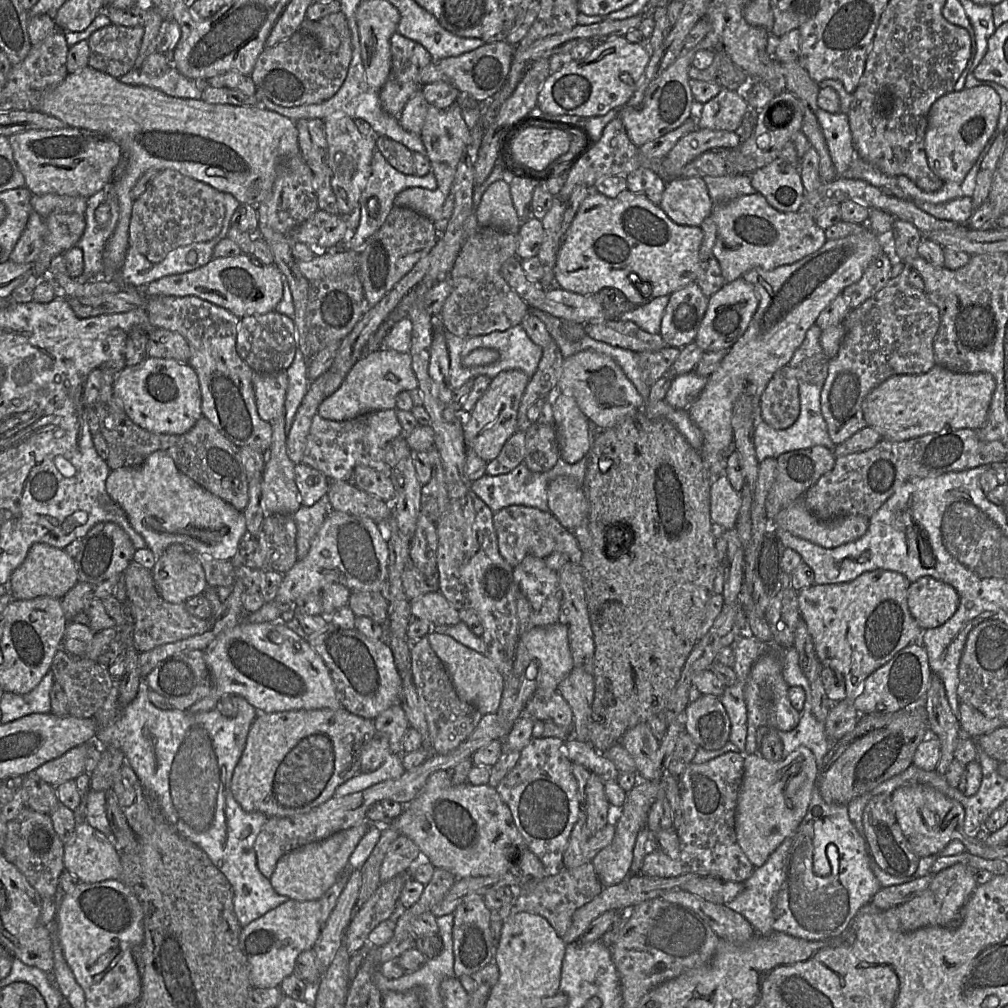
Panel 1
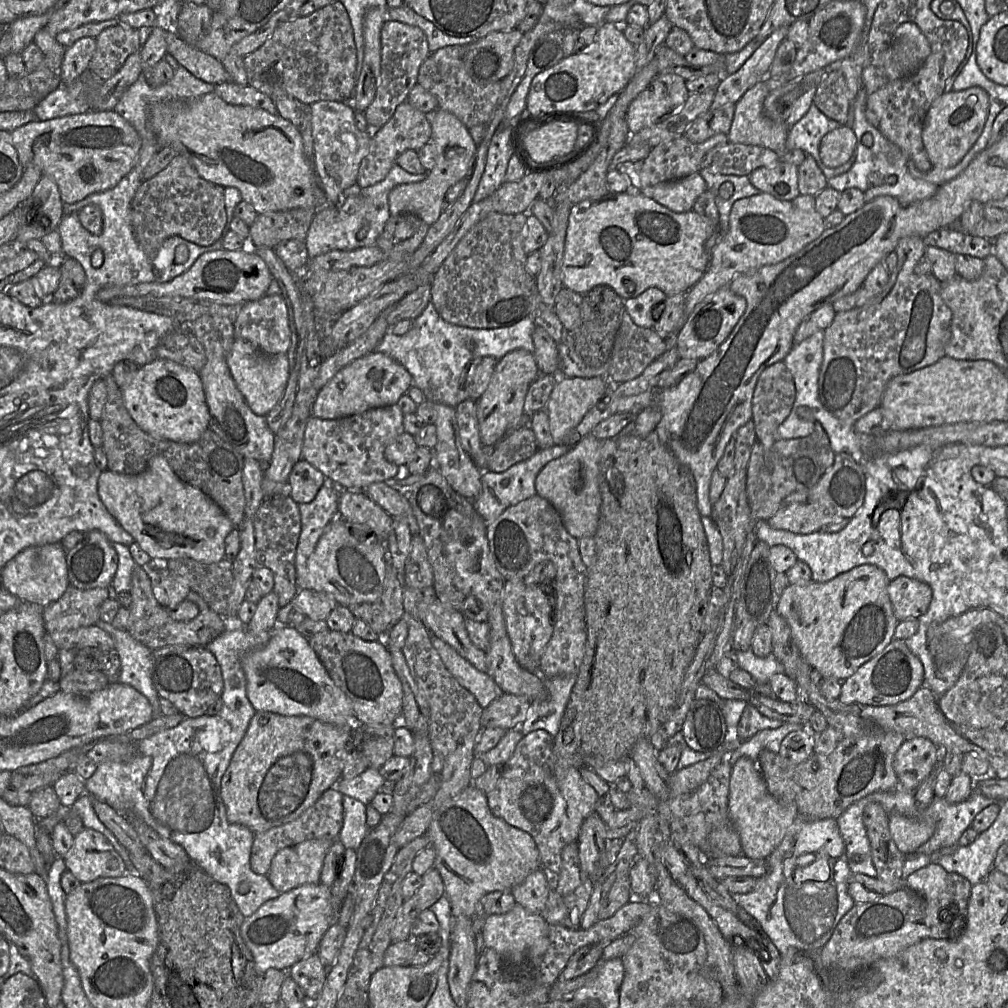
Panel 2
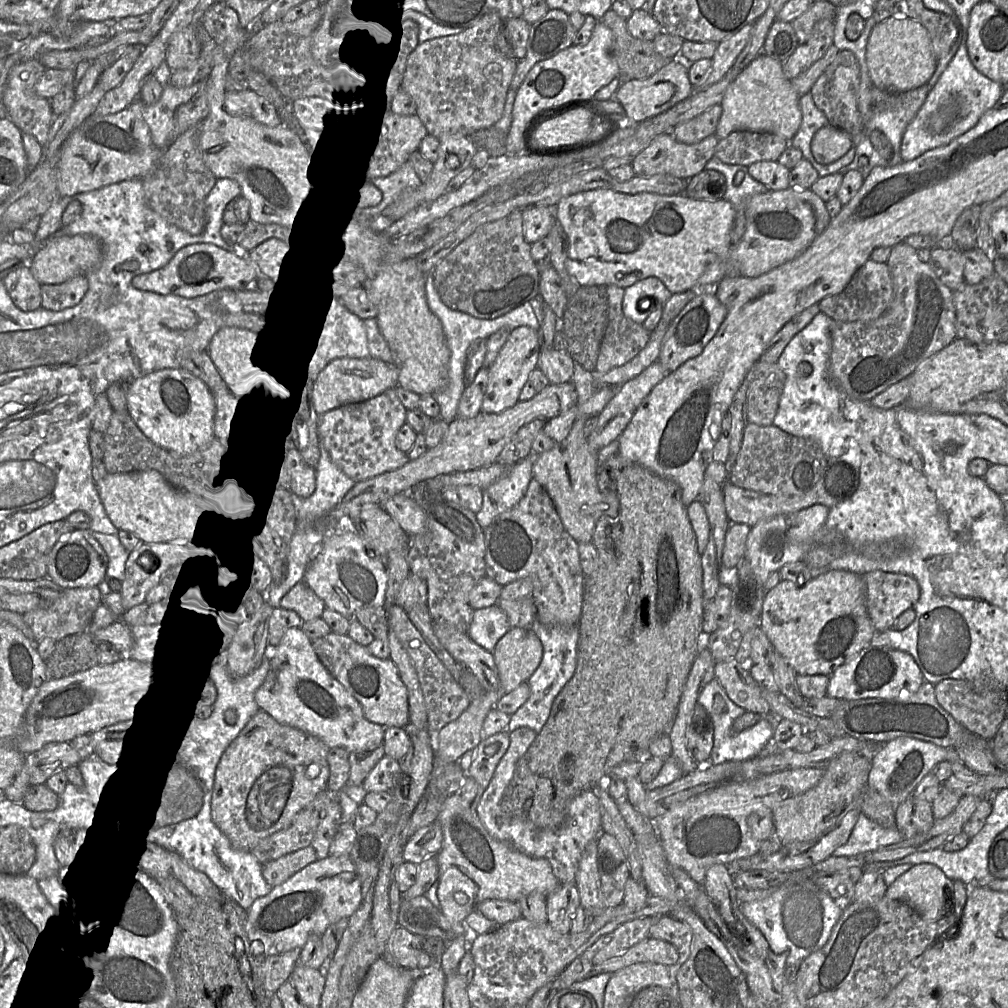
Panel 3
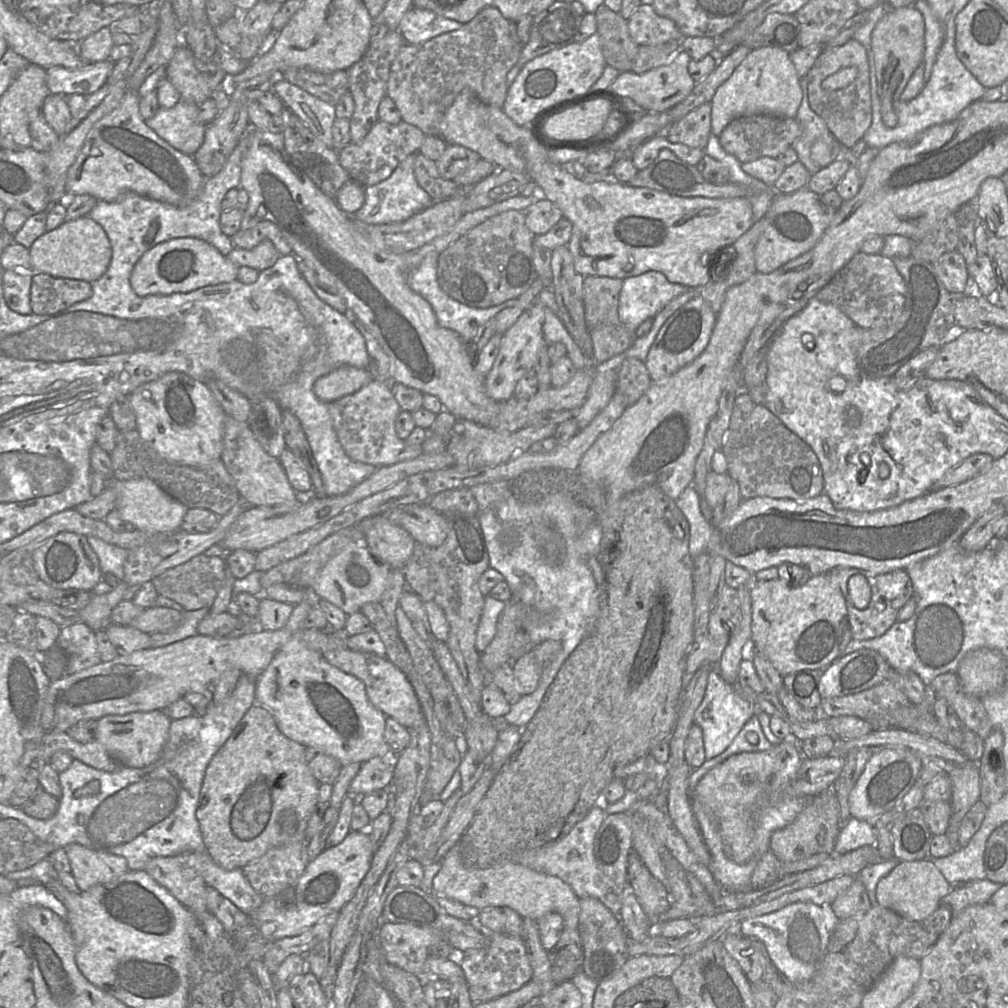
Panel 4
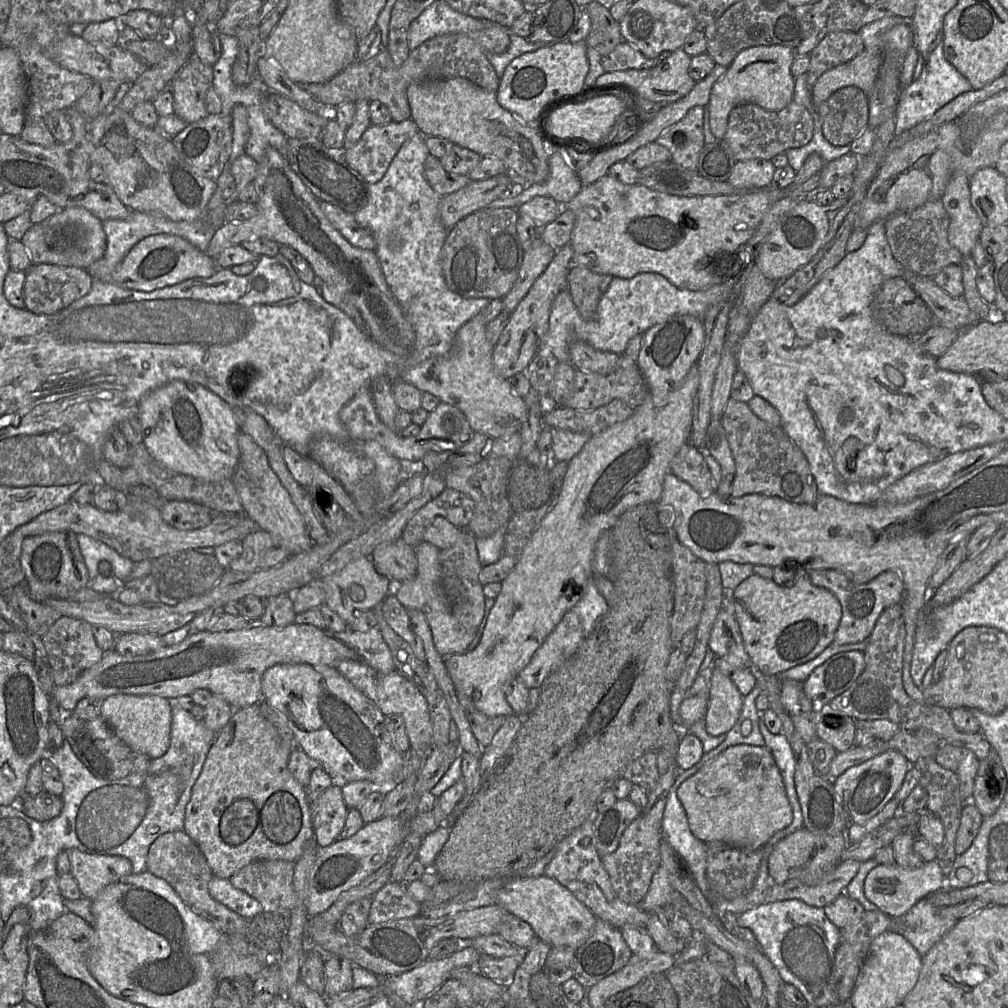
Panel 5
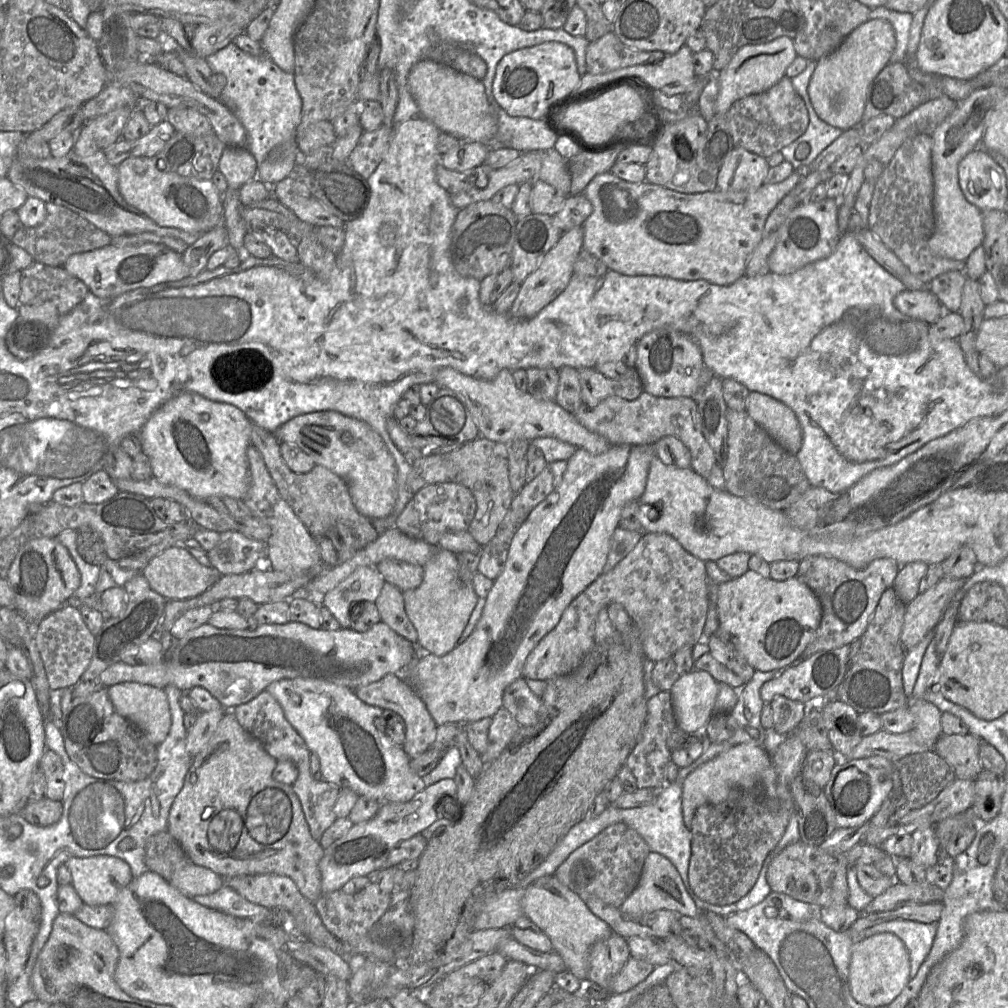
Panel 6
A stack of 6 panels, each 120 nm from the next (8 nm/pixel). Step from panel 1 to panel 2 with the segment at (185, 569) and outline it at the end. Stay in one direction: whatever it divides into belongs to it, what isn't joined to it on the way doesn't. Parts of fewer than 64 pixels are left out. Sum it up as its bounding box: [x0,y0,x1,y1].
[150,569,191,609]

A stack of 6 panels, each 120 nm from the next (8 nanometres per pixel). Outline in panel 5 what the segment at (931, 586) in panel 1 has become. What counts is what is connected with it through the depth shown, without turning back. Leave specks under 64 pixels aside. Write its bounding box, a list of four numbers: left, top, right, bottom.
[807,569,905,644]

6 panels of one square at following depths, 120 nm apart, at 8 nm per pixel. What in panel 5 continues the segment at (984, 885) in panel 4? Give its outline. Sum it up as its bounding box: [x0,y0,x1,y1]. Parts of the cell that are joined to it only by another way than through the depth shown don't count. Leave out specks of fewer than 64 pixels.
[893,896,958,957]

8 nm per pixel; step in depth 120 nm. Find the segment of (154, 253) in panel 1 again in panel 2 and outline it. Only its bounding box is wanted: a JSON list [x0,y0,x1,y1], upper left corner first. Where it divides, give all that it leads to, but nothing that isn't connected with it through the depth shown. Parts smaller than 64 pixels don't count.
[131,155,226,257]

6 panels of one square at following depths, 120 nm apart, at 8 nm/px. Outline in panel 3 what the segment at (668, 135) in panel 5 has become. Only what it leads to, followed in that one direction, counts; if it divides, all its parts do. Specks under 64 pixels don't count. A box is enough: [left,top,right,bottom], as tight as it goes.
[670,105,722,144]

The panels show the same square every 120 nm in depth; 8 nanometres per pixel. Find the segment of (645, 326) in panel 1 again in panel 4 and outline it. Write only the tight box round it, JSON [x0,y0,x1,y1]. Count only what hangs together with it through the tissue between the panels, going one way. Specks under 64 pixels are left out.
[618,271,690,331]

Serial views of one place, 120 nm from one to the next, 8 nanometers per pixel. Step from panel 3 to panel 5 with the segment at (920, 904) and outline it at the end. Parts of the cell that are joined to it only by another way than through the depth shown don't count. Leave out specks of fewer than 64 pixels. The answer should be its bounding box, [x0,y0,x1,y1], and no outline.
[864,860,945,918]

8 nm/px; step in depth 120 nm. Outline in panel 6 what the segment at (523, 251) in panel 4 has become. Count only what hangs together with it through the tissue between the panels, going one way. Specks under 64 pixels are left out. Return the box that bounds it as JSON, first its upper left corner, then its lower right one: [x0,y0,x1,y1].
[451,200,517,281]

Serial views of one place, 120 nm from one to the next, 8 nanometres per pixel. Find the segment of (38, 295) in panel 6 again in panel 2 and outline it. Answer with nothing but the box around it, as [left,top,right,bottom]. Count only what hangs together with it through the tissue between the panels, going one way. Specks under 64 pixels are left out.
[49,256,86,303]

